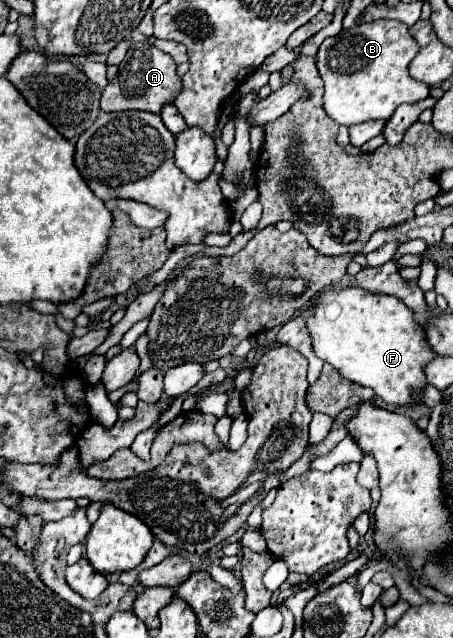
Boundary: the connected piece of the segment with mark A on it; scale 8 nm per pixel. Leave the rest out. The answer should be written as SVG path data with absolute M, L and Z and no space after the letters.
M134 45L124 61L120 63L120 73L114 81L104 87L102 93L102 111L150 111L160 115L160 111L174 103L178 93L182 91L182 81L176 73L176 63L170 55L158 51L154 45Z

